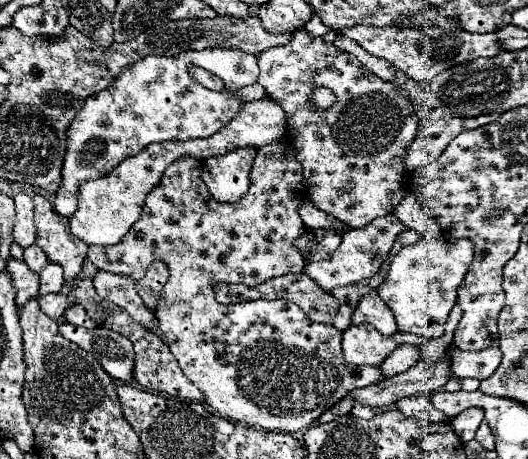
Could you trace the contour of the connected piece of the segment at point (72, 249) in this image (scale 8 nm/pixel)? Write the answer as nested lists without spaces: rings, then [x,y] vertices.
[[[34,195],[34,225],[36,245],[48,255],[50,261],[62,265],[66,281],[80,275],[88,247],[74,239],[68,229],[68,217],[54,211],[50,201],[42,195]]]

